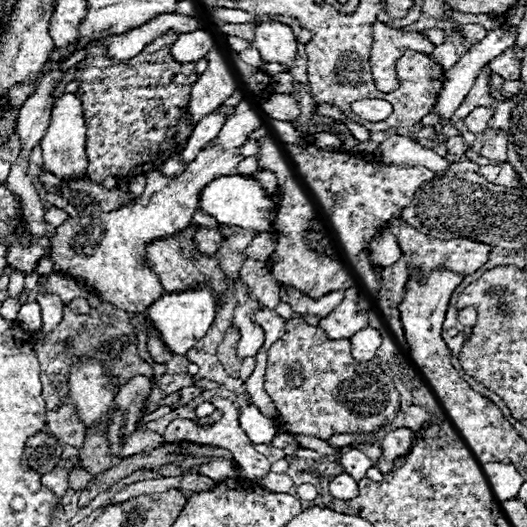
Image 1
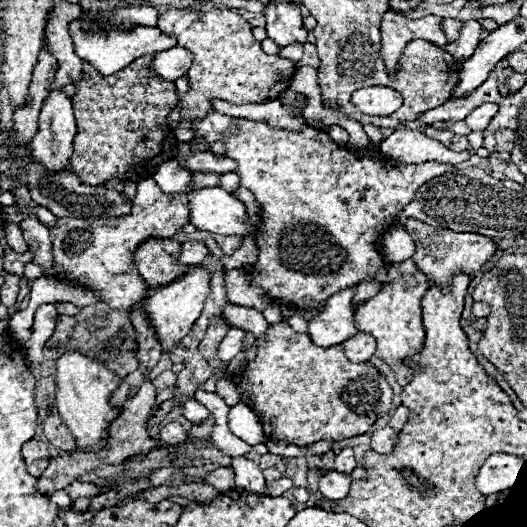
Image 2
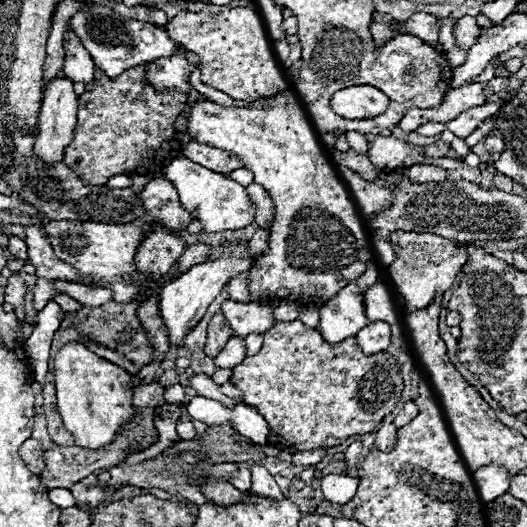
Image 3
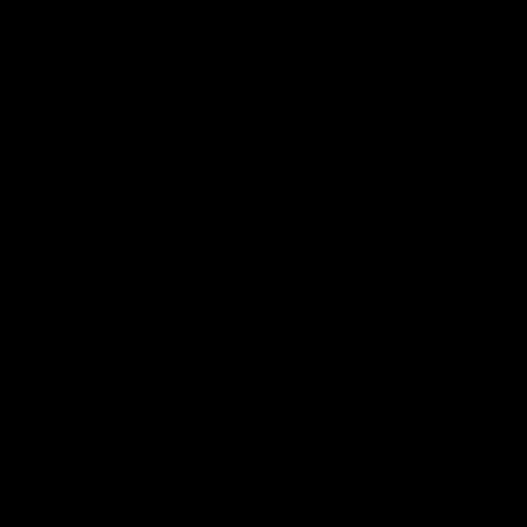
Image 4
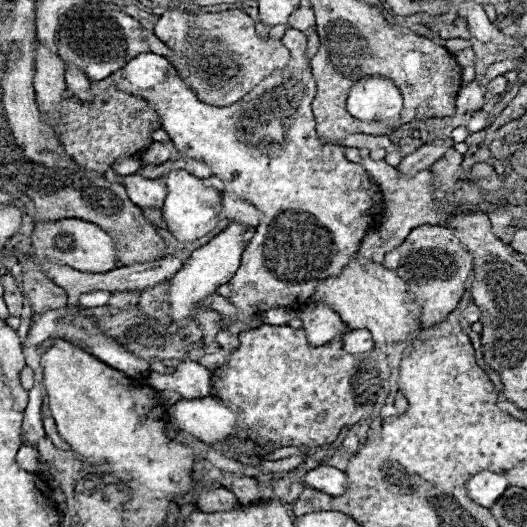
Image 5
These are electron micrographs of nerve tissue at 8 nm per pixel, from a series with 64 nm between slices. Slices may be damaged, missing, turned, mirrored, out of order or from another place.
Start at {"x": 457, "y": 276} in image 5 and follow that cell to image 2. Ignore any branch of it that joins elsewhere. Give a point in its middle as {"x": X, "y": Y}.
{"x": 441, "y": 255}

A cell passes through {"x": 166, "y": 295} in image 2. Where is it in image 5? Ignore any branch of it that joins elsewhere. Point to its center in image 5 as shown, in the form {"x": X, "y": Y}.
{"x": 216, "y": 262}

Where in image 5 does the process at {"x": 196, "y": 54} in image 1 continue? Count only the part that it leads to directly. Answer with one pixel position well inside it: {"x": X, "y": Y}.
{"x": 265, "y": 149}

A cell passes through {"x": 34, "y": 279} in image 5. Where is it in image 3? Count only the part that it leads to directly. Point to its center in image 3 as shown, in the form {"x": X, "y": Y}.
{"x": 67, "y": 303}

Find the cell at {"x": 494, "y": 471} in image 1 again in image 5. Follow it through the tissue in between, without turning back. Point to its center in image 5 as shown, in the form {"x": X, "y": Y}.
{"x": 483, "y": 488}

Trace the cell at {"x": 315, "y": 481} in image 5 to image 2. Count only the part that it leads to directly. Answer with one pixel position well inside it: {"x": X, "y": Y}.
{"x": 334, "y": 485}

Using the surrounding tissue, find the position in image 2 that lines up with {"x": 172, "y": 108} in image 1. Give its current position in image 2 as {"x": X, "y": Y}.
{"x": 163, "y": 120}

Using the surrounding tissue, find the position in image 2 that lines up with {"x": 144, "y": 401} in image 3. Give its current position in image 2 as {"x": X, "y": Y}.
{"x": 136, "y": 402}

